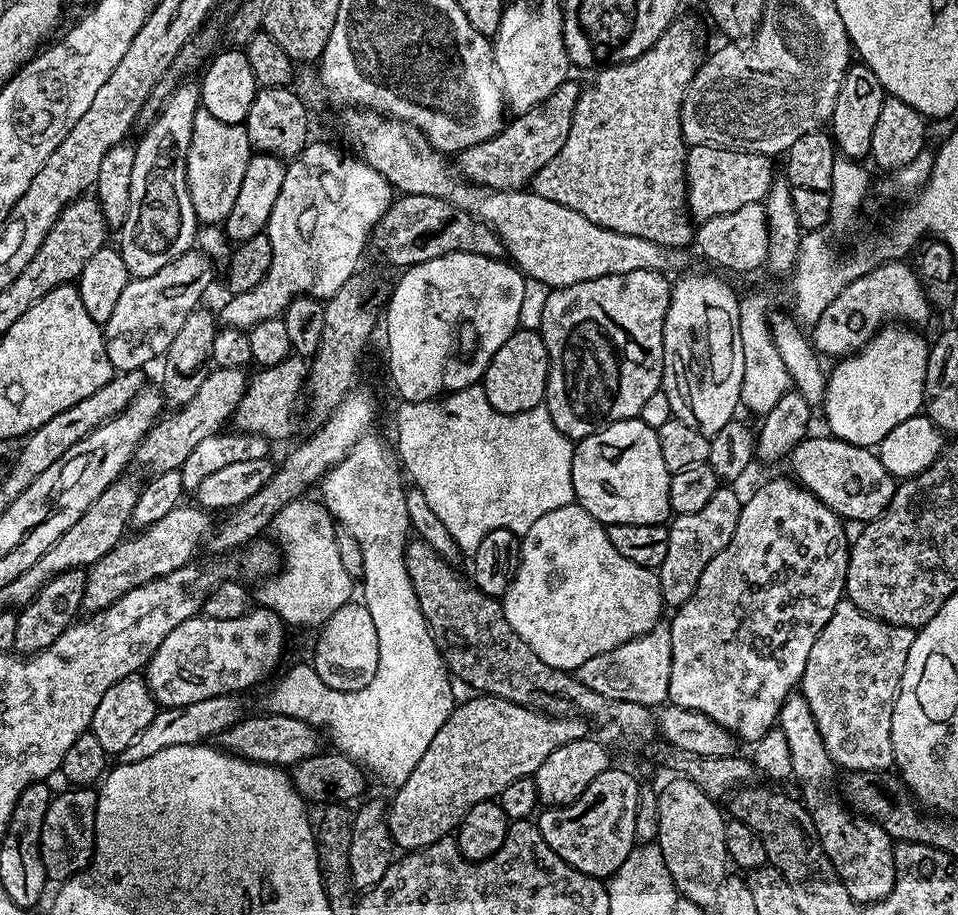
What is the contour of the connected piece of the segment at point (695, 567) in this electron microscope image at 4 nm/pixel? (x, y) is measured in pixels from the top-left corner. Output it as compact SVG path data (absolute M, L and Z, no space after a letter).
M722 486L714 494L714 498L710 498L710 502L702 506L702 510L697 510L694 514L676 516L667 525L670 547L666 550L666 559L662 561L658 575L660 593L669 609L681 608L692 597L698 586L698 578L702 578L702 570L710 566L710 558L714 558L714 554L718 554L718 550L722 550L726 542L730 542L734 526L738 526L738 514L742 503L742 496L732 488L735 487Z

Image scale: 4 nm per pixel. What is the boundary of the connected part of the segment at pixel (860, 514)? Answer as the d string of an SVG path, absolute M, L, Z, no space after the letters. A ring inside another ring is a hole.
M831 434L823 435L809 435L807 440L794 446L786 464L792 467L791 475L796 483L812 492L844 520L867 522L881 516L894 498L897 477L890 475L886 466L882 466L879 455L873 449L847 444Z

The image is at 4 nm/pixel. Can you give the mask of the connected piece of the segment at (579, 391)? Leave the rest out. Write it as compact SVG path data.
M635 270L633 273L610 274L609 276L594 278L590 281L578 282L577 285L568 285L565 288L553 288L547 293L544 305L540 308L540 325L538 331L544 339L548 351L548 390L546 393L546 407L554 426L573 442L585 440L590 434L599 432L607 424L619 420L637 419L650 394L661 391L664 378L664 323L666 310L672 301L672 284L669 277L662 272L650 270Z

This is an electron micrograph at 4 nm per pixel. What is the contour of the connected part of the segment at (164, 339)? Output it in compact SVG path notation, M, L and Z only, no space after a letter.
M199 250L174 258L170 266L162 266L158 274L129 279L126 290L118 297L114 314L102 325L104 345L113 369L117 373L147 369L152 359L163 357L174 334L182 330L182 322L201 303L204 291L212 284L214 267L211 259Z

